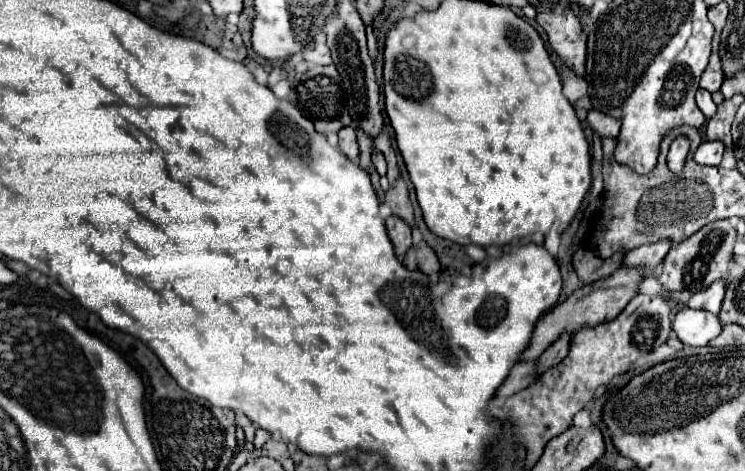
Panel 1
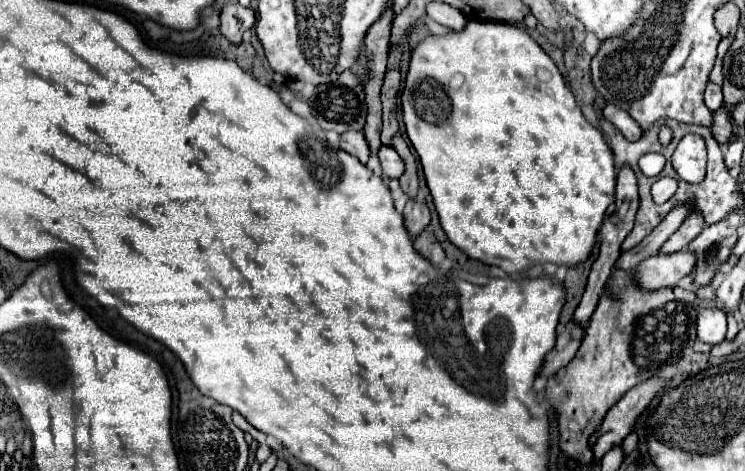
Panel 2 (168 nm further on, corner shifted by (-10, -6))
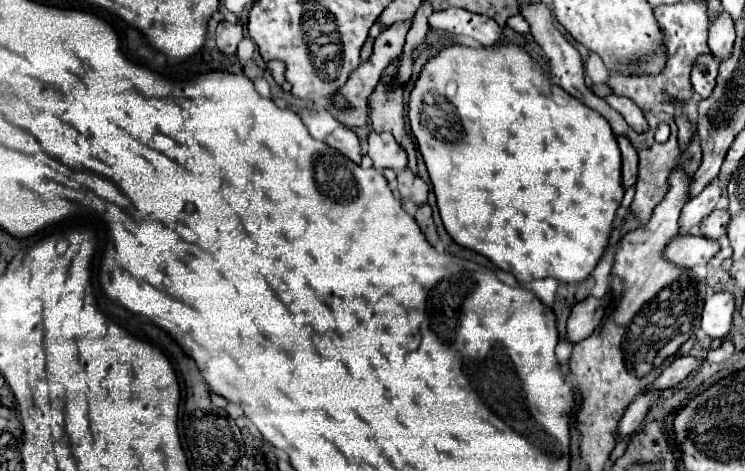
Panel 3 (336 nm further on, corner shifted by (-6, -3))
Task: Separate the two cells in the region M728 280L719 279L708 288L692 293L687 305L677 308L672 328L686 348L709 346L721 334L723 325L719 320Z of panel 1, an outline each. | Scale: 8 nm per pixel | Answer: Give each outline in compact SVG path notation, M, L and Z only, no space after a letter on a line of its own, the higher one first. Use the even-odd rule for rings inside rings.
M719 279L712 282L712 285L708 288L699 290L698 293L692 293L686 306L692 309L706 310L712 312L712 314L719 315L727 283L728 280Z
M680 306L677 308L672 328L686 348L694 346L693 349L697 349L709 346L709 342L721 334L723 325L719 315L702 309Z

